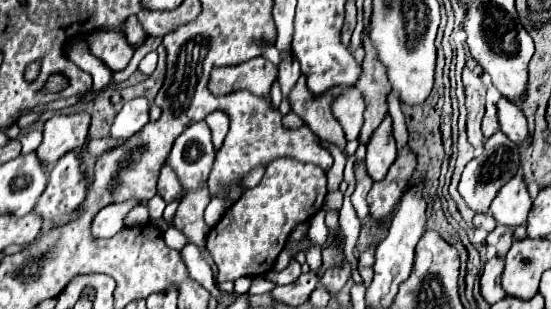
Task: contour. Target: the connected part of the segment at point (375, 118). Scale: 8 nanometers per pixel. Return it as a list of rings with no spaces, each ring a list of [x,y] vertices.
[[[364,28],[364,50],[366,50],[366,58],[364,58],[364,72],[362,78],[358,80],[356,88],[360,88],[364,92],[364,98],[368,100],[368,112],[364,114],[364,126],[360,132],[360,144],[368,144],[374,128],[380,126],[380,122],[386,118],[388,114],[388,94],[392,92],[392,86],[388,82],[388,74],[386,68],[376,54],[376,48],[372,44],[372,40],[368,38],[370,28]]]

